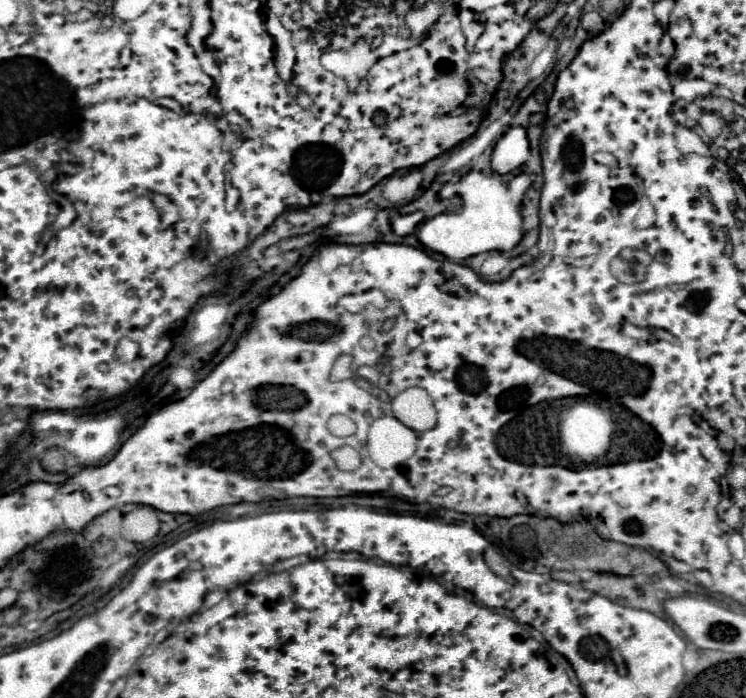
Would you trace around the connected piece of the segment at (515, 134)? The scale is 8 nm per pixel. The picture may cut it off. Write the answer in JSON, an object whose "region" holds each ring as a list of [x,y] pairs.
{"region":[[[508,127],[508,131],[500,137],[492,155],[492,169],[500,175],[506,175],[520,165],[526,163],[530,155],[528,137],[524,127]]]}

